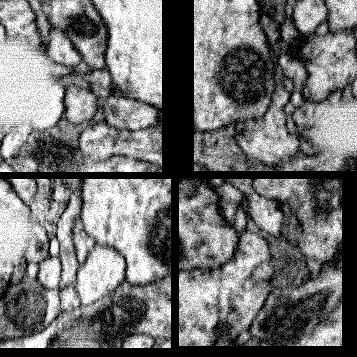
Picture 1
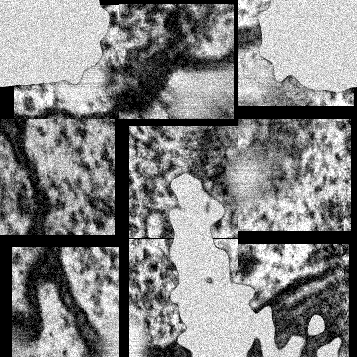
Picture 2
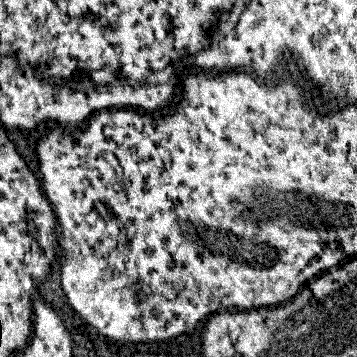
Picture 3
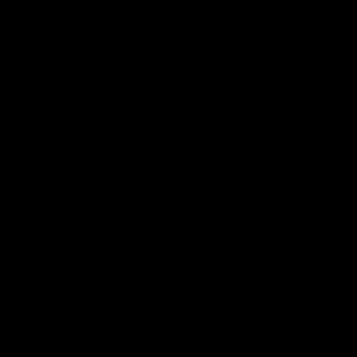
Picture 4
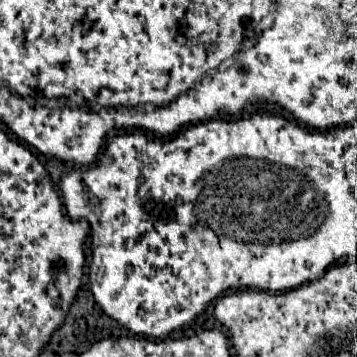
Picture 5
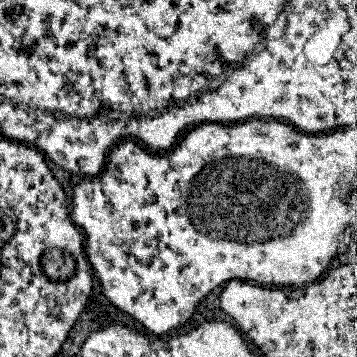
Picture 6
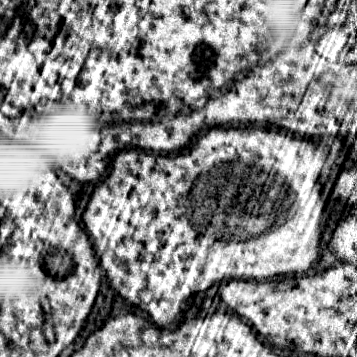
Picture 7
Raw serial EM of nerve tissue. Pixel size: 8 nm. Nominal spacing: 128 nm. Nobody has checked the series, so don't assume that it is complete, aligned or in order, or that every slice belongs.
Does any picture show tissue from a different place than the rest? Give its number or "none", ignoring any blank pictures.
1

